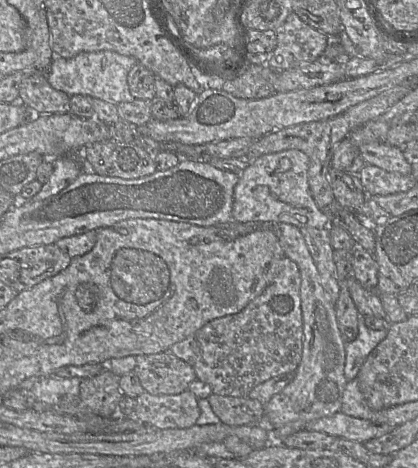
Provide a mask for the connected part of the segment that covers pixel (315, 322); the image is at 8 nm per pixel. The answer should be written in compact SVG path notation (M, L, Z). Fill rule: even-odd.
M288 223L272 224L284 254L293 260L301 275L300 298L303 319L303 348L294 379L264 404L272 441L305 430L308 422L339 412L347 379L344 375L345 347L334 305L320 283L320 276L301 230Z

